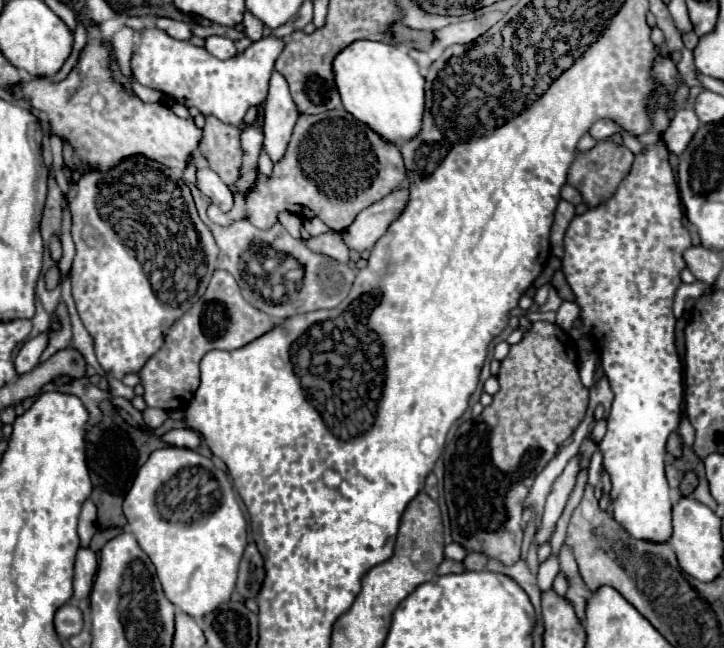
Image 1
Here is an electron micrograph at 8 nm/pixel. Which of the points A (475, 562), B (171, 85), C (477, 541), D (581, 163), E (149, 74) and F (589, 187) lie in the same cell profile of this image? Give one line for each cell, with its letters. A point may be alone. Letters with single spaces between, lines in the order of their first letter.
A
B E
C
D F

